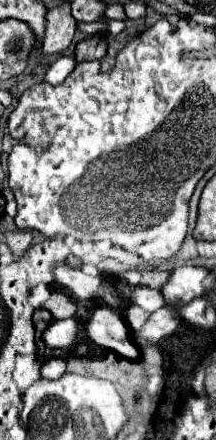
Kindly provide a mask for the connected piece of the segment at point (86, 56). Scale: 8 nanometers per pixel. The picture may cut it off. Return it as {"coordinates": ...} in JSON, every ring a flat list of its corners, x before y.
{"coordinates":[[101,35,93,37,93,39,85,39,77,45,75,49,75,61,77,63,83,63,83,61,95,61,95,59,101,59,107,51,107,43]]}

